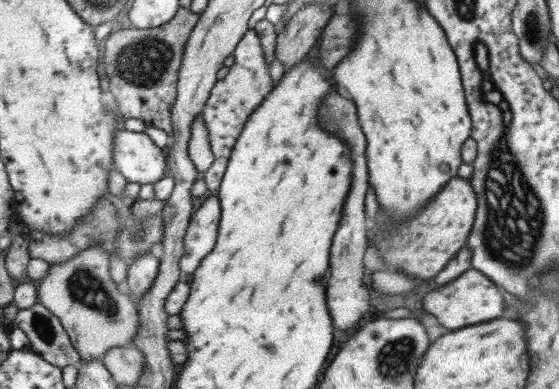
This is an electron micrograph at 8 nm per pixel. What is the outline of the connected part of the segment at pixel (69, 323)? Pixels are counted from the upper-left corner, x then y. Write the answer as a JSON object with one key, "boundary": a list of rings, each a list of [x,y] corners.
{"boundary":[[[103,245],[83,249],[73,259],[51,263],[48,275],[37,283],[39,302],[59,317],[83,356],[81,362],[103,359],[113,347],[134,345],[141,336],[139,302],[117,290],[109,272],[109,255]]]}

